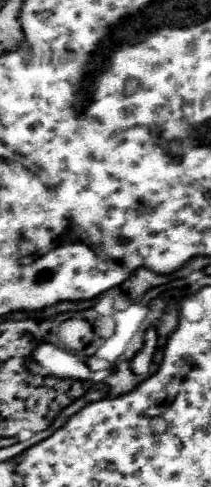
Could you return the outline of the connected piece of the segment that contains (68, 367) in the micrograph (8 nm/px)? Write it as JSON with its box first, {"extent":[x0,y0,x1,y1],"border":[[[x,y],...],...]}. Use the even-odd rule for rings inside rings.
{"extent":[33,342,91,380],"border":[[[49,342],[39,344],[33,352],[33,360],[43,368],[43,374],[87,380],[91,376],[89,368],[83,364],[83,358],[73,356]]]}

